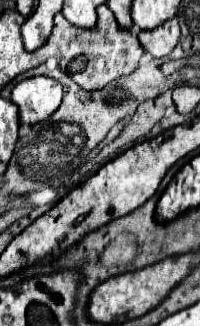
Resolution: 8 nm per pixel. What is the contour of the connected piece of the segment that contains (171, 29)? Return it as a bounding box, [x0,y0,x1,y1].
[138,18,180,58]

